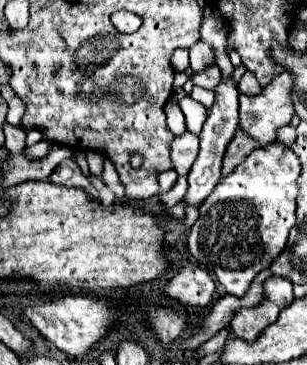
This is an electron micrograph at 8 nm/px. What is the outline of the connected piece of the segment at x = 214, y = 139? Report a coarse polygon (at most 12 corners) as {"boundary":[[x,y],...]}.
{"boundary":[[233,78],[221,80],[203,124],[187,206],[221,180],[225,148],[239,126]]}

